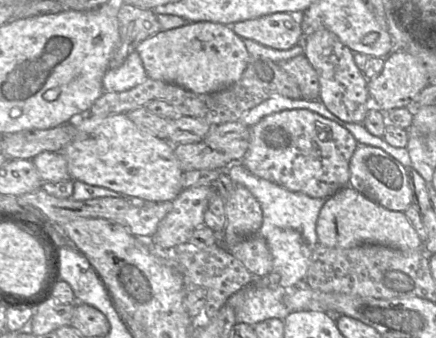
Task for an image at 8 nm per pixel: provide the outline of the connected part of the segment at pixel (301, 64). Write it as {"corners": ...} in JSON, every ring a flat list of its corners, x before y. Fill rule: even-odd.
{"corners":[[305,54,277,64,294,78,300,89,302,99,319,100,320,85,318,75]]}

